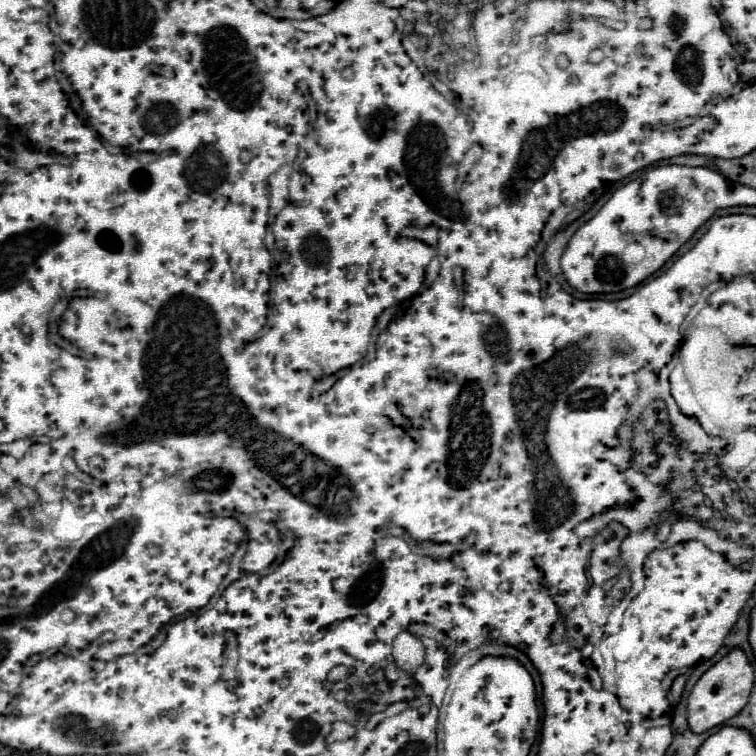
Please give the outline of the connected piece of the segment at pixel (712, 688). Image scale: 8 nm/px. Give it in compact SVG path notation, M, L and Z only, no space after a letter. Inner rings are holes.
M732 648L728 656L724 656L708 672L704 672L704 676L694 684L688 696L688 726L692 728L692 732L706 732L736 716L746 706L752 686L754 686L754 668L748 656L740 648Z

